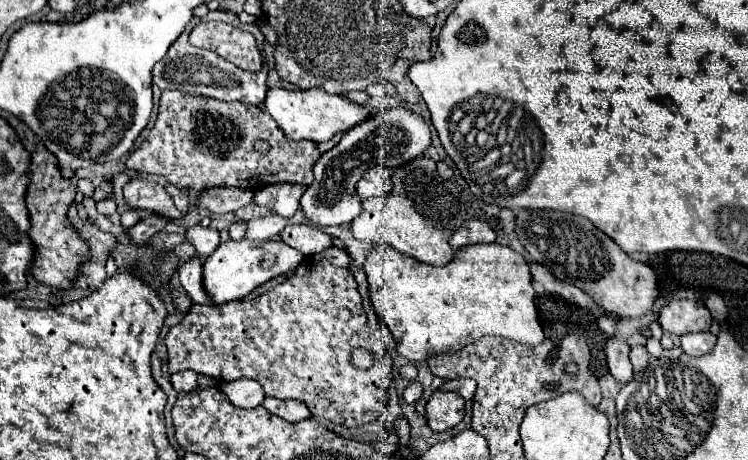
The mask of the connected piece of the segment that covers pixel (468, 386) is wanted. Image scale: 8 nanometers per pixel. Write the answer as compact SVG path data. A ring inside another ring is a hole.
M466 378L446 380L446 382L442 384L442 390L458 392L464 400L472 400L472 398L474 398L474 392L476 392L476 382L474 382L474 380L466 380Z

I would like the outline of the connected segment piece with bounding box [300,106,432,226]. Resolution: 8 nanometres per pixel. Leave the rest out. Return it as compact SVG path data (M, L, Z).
M396 106L386 110L384 114L374 114L372 120L364 120L364 124L356 124L356 128L350 128L342 136L342 140L332 150L324 152L314 164L314 182L306 188L300 200L302 212L312 224L318 226L352 222L362 210L360 198L356 194L356 184L364 176L364 172L372 166L398 168L400 164L414 160L414 156L422 156L430 144L430 126L420 114L412 112L410 108Z

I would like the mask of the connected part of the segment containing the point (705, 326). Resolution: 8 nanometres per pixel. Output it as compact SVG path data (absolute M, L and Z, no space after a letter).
M670 300L660 310L660 326L672 334L706 332L712 326L712 316L700 300Z

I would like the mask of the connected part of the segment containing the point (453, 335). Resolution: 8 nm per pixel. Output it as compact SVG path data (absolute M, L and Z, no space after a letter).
M378 244L370 246L364 272L368 276L372 306L382 316L382 322L390 328L396 340L396 352L406 360L422 362L444 352L460 352L460 348L480 340L482 336L500 336L528 346L542 344L544 340L544 332L538 322L538 310L534 306L528 260L508 246L472 244L458 250L448 266L430 266L400 254L386 244Z

